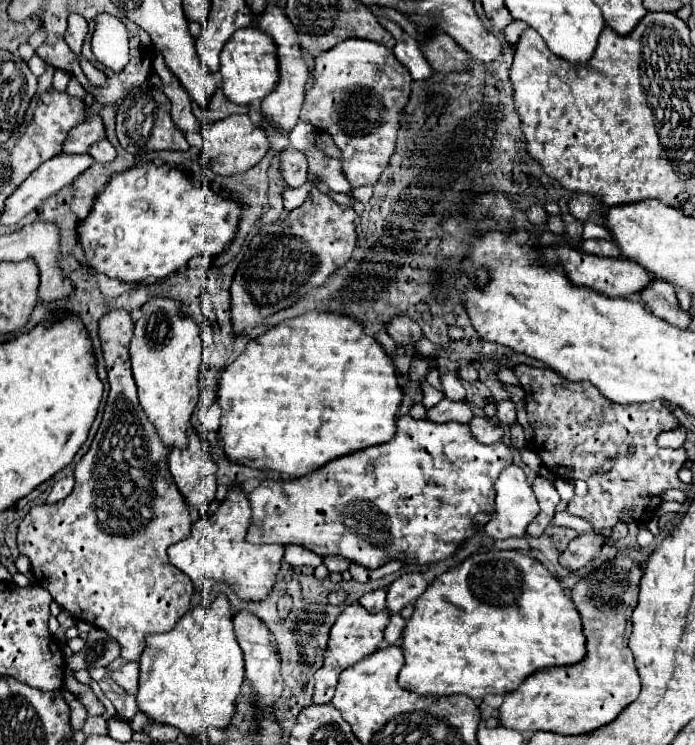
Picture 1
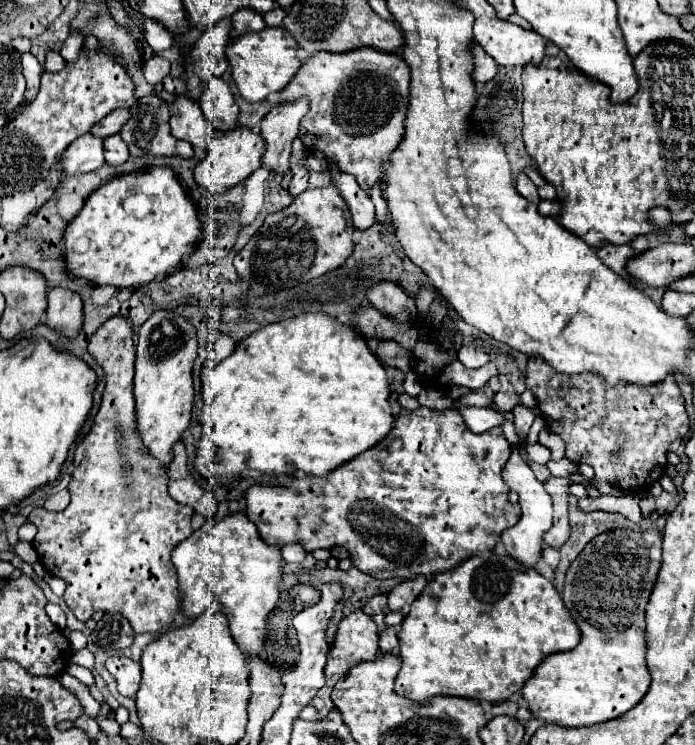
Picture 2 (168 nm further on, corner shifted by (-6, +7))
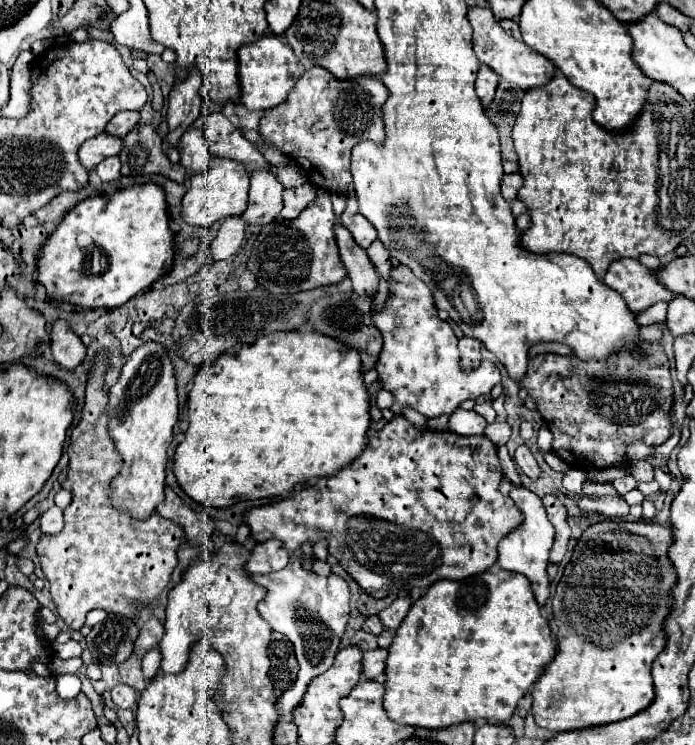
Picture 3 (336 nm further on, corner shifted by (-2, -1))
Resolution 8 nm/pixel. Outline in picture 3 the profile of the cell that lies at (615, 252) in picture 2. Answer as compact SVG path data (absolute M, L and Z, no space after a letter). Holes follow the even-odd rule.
M619 259L611 263L603 281L625 299L633 313L641 313L657 301L675 299L675 293L657 281L655 271L649 271L637 259Z

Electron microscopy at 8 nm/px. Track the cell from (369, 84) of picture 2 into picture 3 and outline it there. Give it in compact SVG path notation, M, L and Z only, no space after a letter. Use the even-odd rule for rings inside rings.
M313 67L301 75L285 103L265 111L259 133L267 145L291 157L315 187L351 197L351 149L365 139L377 143L385 139L381 105L387 95L387 87L379 79L361 77L359 81L337 81L327 69Z

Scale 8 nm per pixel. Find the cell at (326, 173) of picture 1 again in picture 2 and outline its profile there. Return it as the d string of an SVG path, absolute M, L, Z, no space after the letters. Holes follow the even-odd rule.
M329 165L329 173L333 179L333 185L339 189L341 197L347 201L351 209L355 229L371 227L375 223L375 207L369 193L361 191L361 187L355 183L355 177L339 171L339 167Z

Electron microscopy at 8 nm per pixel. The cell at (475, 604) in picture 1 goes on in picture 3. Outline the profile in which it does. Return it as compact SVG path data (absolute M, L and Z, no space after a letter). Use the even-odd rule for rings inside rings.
M503 569L499 571L485 571L483 575L469 577L465 581L437 581L433 583L427 593L411 605L411 611L407 613L407 619L403 619L401 627L397 629L393 643L389 647L389 655L385 661L385 697L383 697L383 709L387 711L389 719L399 723L399 725L411 725L411 727L423 727L423 729L447 729L457 723L465 721L477 721L477 719L487 719L487 721L509 721L517 701L527 693L527 689L537 681L541 675L543 667L555 657L555 641L551 639L551 631L547 621L541 615L541 609L537 601L533 599L533 591L529 581L519 575L519 573L507 573Z

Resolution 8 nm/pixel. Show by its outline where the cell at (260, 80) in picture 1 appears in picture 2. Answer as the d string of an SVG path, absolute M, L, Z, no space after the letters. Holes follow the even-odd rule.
M265 27L263 31L235 37L227 45L225 53L231 67L233 83L237 85L241 97L249 103L263 101L269 97L269 93L285 89L301 67L301 61L297 57L297 43L293 35L283 27Z

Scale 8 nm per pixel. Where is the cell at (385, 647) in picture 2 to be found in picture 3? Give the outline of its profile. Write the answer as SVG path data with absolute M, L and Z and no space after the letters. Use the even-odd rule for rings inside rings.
M375 649L363 653L363 677L369 681L381 681L385 671L387 649Z

